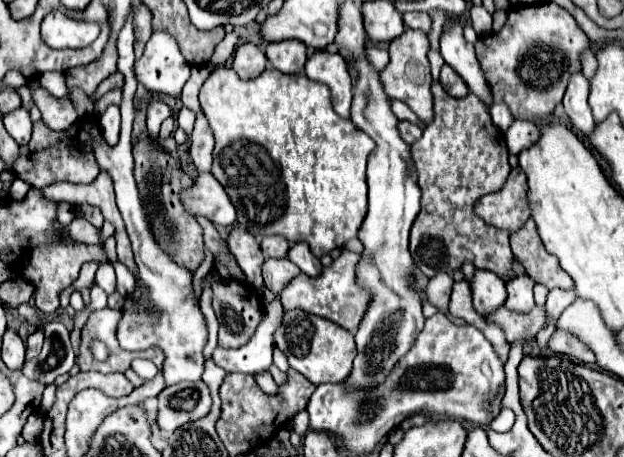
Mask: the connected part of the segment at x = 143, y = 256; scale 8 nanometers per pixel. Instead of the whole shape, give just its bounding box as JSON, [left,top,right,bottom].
[92,17,206,385]

